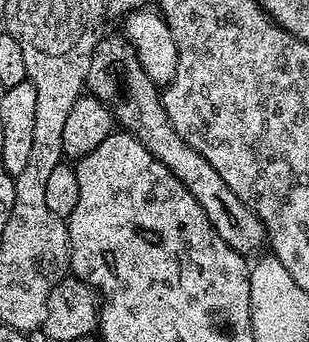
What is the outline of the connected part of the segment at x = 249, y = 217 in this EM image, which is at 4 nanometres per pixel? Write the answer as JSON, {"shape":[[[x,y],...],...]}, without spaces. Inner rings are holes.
{"shape":[[[120,35],[117,36],[110,40],[102,39],[93,51],[87,81],[88,91],[110,105],[114,121],[139,142],[143,142],[145,149],[157,160],[161,160],[163,166],[170,168],[175,178],[183,182],[183,186],[187,186],[195,202],[203,206],[203,214],[207,214],[215,234],[219,234],[219,238],[223,238],[223,242],[227,242],[231,250],[242,254],[260,253],[267,244],[263,222],[248,206],[239,202],[239,198],[235,198],[235,190],[231,190],[231,186],[227,186],[227,182],[219,178],[215,168],[191,145],[183,142],[183,138],[179,138],[167,118],[167,110],[163,110],[158,85],[147,78],[133,49]]]}

